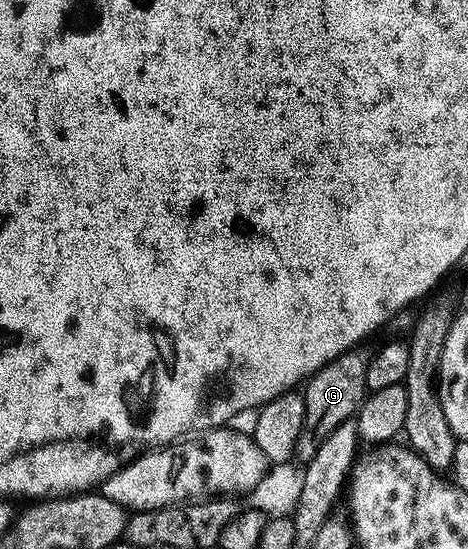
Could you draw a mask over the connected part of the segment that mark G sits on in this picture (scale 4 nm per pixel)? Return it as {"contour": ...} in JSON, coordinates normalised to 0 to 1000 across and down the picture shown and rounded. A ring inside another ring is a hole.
{"contour":[[[765,639],[729,643],[716,658],[703,658],[690,672],[682,672],[669,687],[652,696],[650,778],[628,823],[645,836],[658,836],[677,821],[682,807],[707,789],[720,774],[750,765],[765,750],[786,710],[782,707],[784,652],[771,650]]]}

